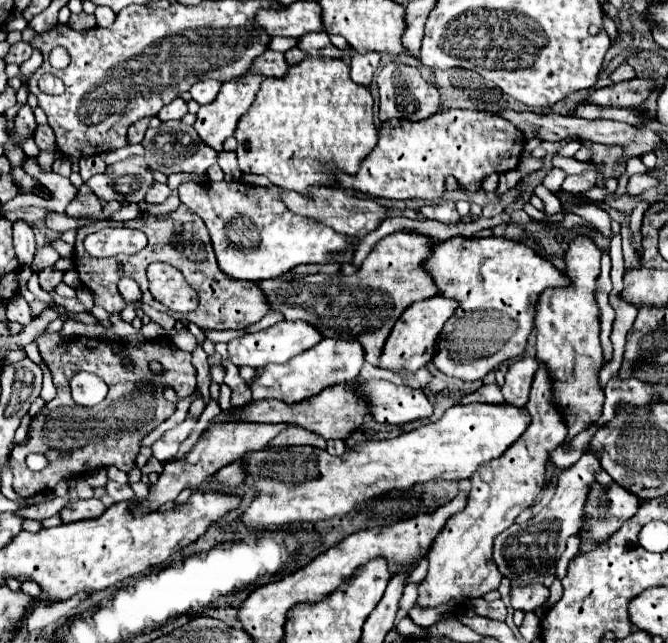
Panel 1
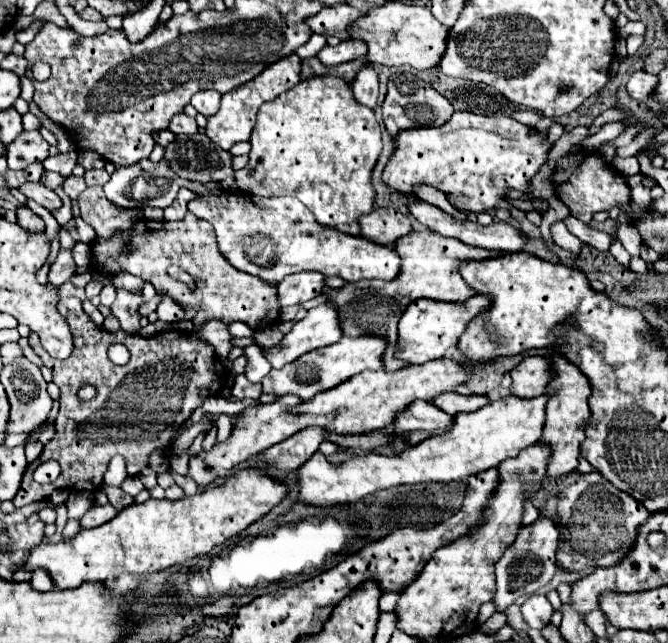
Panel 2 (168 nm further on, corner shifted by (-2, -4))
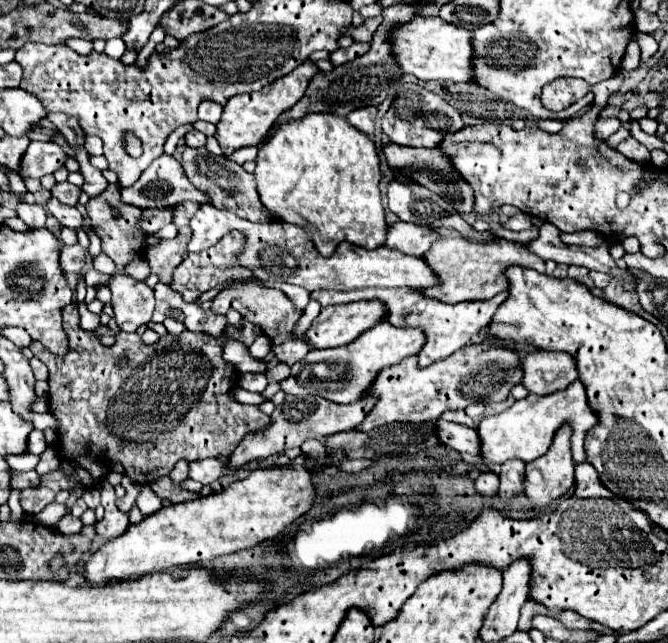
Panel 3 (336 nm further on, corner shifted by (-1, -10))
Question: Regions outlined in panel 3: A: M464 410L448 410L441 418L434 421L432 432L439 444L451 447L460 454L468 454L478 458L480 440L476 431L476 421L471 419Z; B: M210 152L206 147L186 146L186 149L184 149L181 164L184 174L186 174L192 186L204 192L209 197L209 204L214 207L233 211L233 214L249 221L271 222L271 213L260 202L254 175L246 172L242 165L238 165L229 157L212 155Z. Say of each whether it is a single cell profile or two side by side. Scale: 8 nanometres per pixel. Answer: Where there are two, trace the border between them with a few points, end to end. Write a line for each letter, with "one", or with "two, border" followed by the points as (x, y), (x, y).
A: two, border (441, 418), (458, 422), (475, 427)
B: one

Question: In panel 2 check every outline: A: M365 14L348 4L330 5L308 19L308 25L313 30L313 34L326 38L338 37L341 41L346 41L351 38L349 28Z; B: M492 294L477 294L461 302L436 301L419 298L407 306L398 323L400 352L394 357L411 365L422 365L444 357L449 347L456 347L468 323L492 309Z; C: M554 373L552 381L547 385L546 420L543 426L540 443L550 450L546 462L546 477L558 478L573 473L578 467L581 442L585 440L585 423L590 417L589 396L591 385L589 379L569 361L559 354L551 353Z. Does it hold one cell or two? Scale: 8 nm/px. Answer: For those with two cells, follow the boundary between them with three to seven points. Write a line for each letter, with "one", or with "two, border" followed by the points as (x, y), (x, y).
A: one
B: one
C: one

